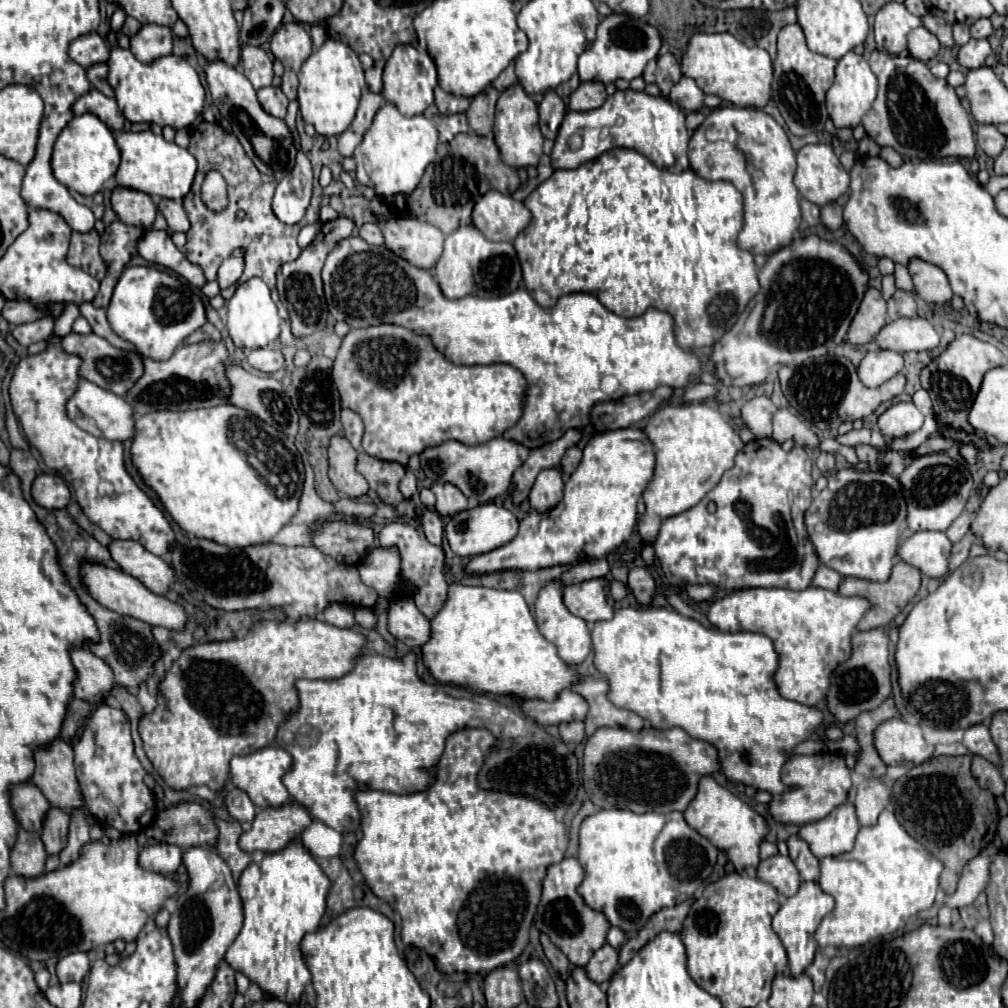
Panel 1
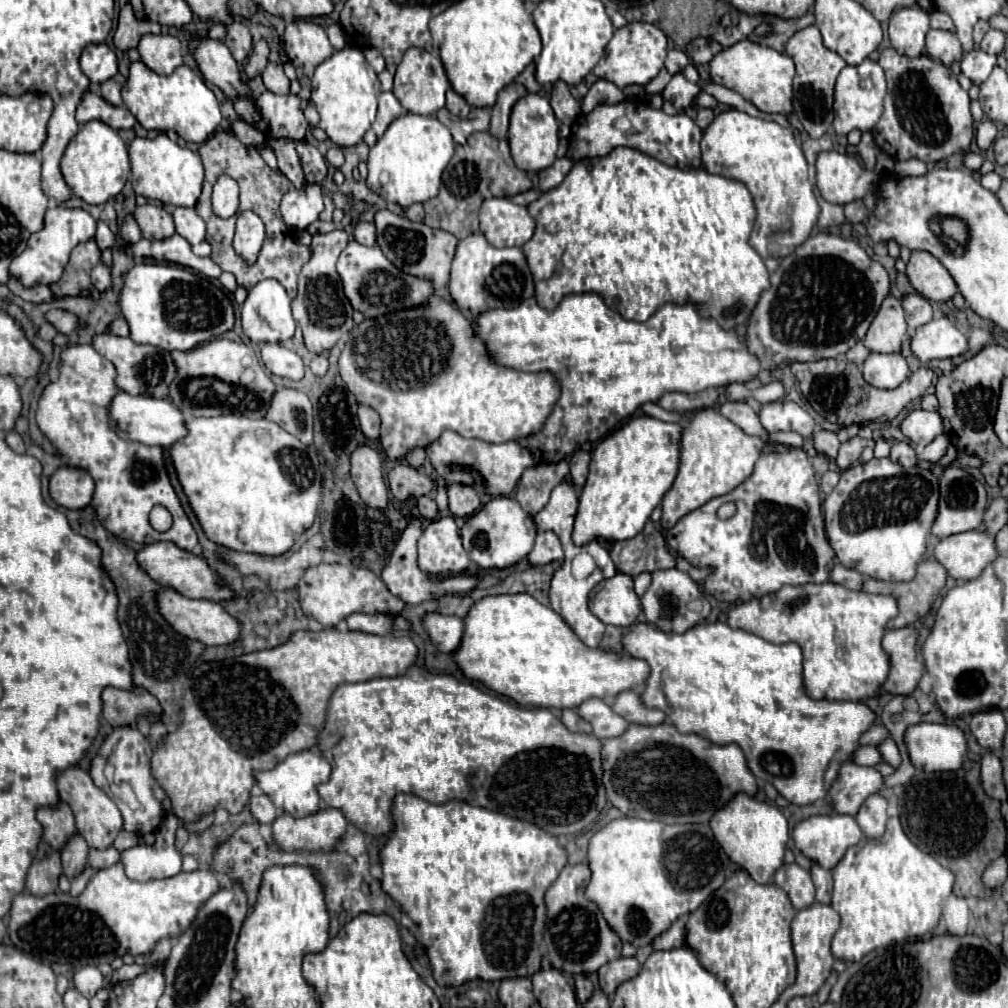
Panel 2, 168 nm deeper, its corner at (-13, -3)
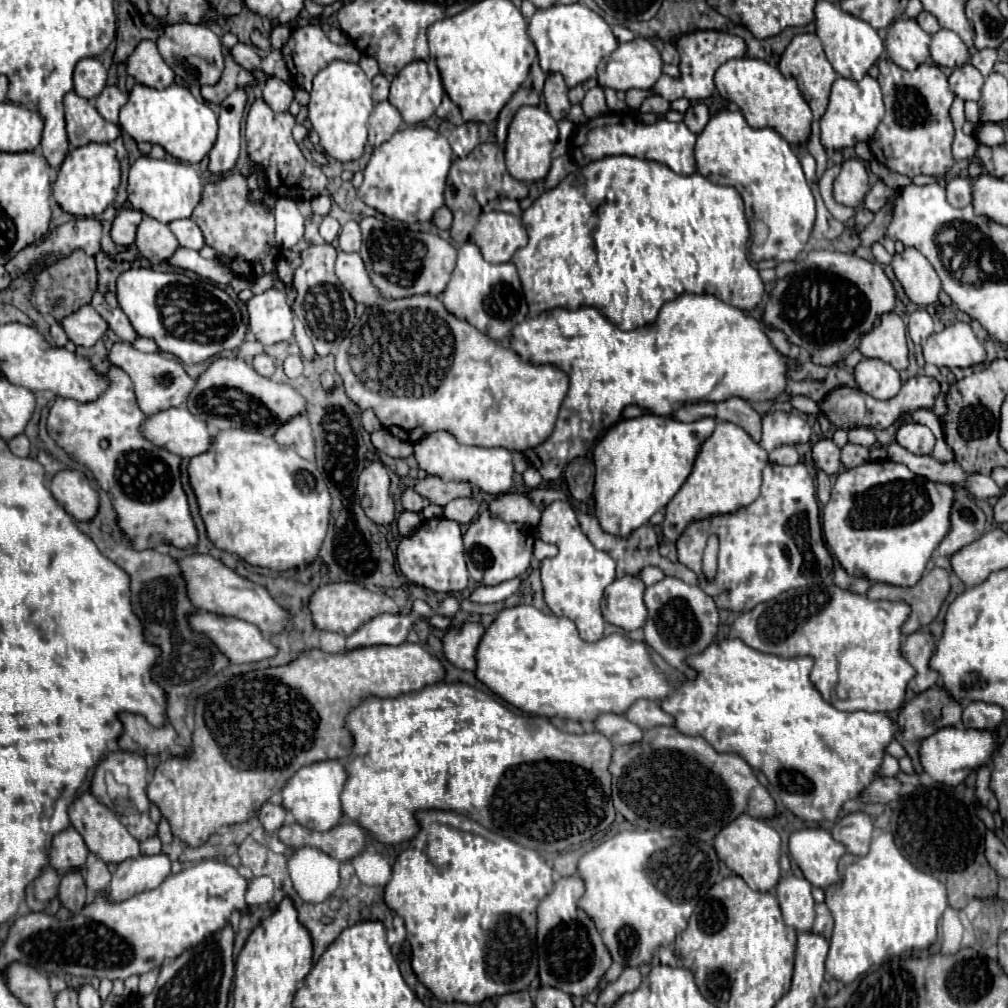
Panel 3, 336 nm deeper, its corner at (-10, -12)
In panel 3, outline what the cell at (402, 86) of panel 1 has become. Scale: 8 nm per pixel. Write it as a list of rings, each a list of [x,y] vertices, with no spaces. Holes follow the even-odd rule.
[[[435,62],[406,64],[390,86],[390,104],[398,108],[406,124],[426,122],[440,106],[444,88]]]

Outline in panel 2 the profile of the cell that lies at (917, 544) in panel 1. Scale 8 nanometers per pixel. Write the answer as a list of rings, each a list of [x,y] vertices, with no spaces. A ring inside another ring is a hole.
[[[965,531],[941,539],[935,547],[935,557],[953,579],[975,579],[997,559],[995,537],[985,531]]]

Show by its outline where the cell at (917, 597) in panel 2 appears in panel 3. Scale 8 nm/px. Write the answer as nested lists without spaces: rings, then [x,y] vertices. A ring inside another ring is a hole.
[[[932,568],[926,572],[920,582],[912,588],[898,588],[890,584],[872,584],[868,590],[870,600],[900,600],[906,602],[912,610],[908,620],[902,626],[902,634],[908,636],[918,628],[930,624],[942,602],[950,592],[950,574],[942,568]]]

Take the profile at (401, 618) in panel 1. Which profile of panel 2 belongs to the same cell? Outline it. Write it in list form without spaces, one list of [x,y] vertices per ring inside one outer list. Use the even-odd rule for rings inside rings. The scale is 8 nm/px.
[[[429,613],[423,621],[427,633],[431,635],[431,641],[437,649],[443,653],[455,653],[461,645],[465,627],[463,617],[455,615],[441,615],[441,613]]]

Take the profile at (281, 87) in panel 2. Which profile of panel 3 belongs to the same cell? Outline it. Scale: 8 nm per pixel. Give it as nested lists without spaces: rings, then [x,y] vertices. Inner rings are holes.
[[[268,78],[264,84],[264,102],[274,110],[274,112],[284,112],[288,110],[290,102],[294,98],[294,90],[280,78]]]

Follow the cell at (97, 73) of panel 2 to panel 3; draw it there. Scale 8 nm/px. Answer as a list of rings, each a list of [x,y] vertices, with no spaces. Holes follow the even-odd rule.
[[[84,58],[74,68],[74,92],[82,98],[94,100],[100,96],[108,80],[108,72],[98,58]]]

